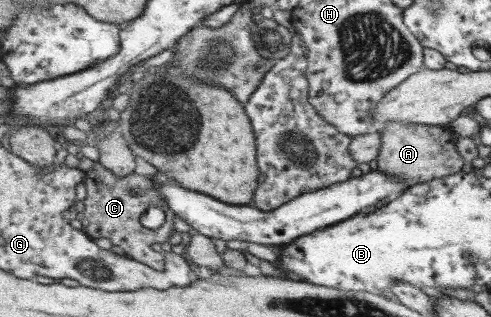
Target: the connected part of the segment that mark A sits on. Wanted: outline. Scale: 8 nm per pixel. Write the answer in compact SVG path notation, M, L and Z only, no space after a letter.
M387 121L387 126L380 132L382 145L380 147L376 167L378 171L384 171L386 175L401 177L407 185L416 185L433 179L443 178L461 171L465 166L465 160L456 151L454 142L456 138L451 126L442 125L416 125L415 123L402 123L401 121Z

